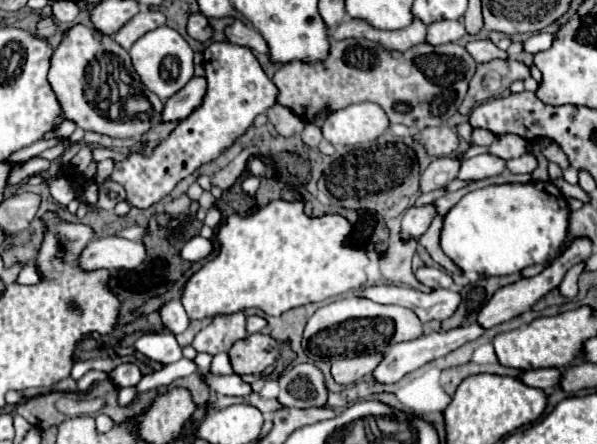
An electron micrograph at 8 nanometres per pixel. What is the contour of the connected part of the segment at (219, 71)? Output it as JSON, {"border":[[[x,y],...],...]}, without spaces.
{"border":[[[213,42],[205,50],[203,60],[207,92],[201,106],[181,120],[149,156],[131,152],[125,160],[115,162],[111,180],[125,188],[125,200],[135,208],[143,210],[161,202],[179,184],[179,180],[187,178],[197,168],[213,162],[219,154],[229,150],[235,140],[239,140],[249,130],[255,116],[275,104],[275,84],[265,76],[251,50],[235,44]]]}

